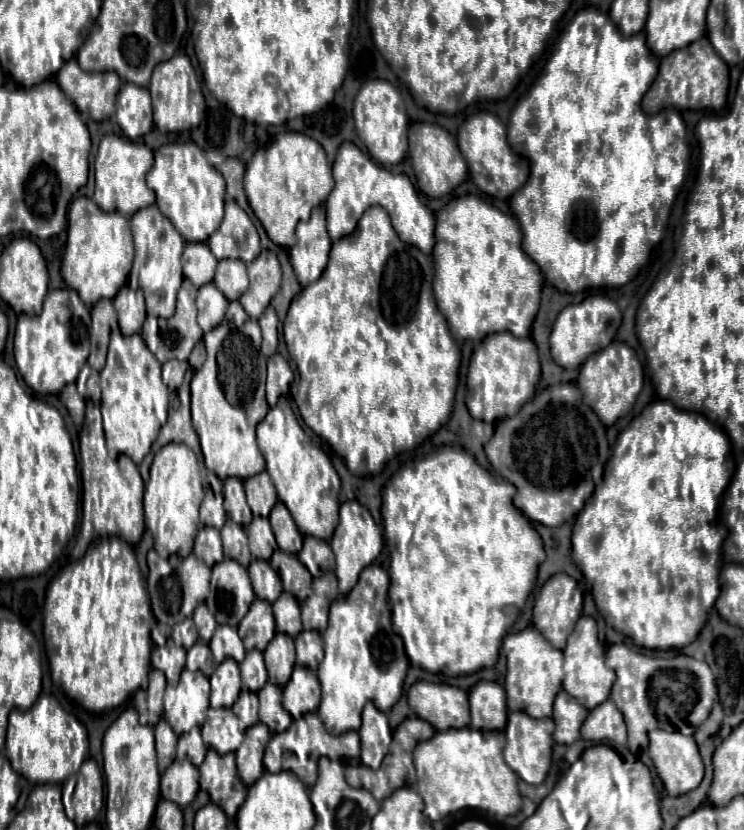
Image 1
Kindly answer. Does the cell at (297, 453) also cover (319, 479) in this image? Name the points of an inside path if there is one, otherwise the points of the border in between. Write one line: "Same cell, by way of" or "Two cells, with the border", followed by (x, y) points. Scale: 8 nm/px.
Same cell, by way of (309, 463)

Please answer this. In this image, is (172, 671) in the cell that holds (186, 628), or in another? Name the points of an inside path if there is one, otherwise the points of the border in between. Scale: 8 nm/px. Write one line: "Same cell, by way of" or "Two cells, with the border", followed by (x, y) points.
Two cells, with the border (170, 640), (172, 640), (173, 643), (176, 643), (177, 645), (182, 645), (185, 649), (188, 650)

